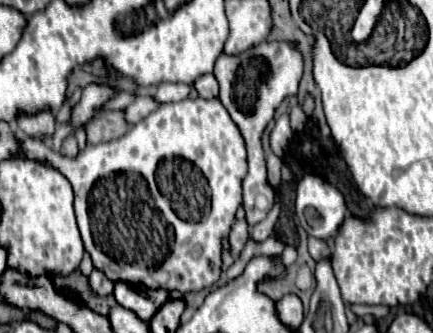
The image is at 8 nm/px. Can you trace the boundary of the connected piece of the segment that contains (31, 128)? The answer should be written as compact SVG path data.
M51 111L37 113L35 117L19 117L17 125L27 137L33 139L47 139L55 133L55 117Z

